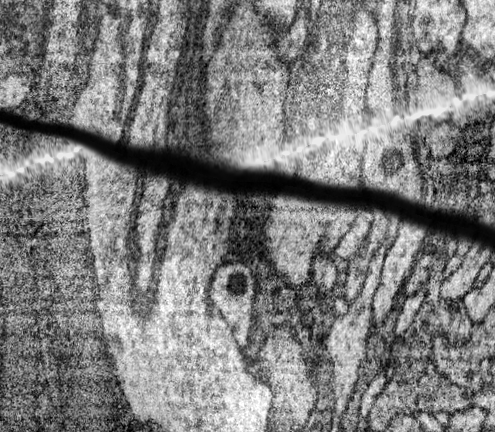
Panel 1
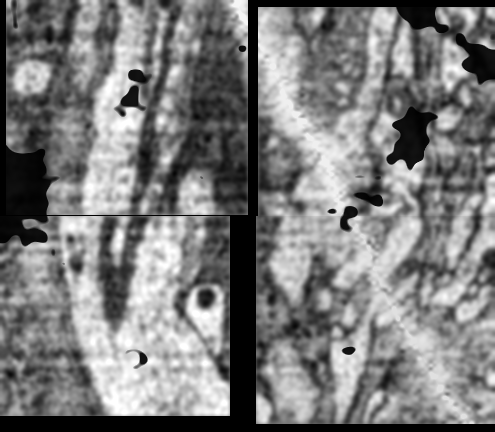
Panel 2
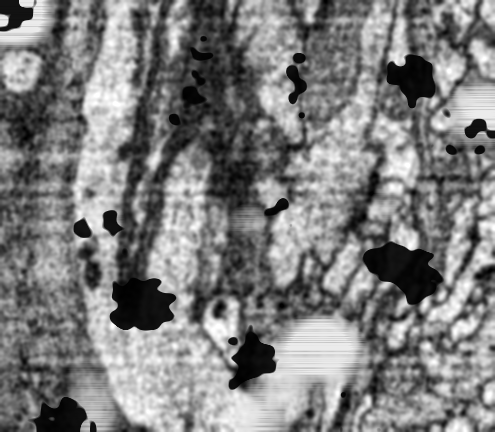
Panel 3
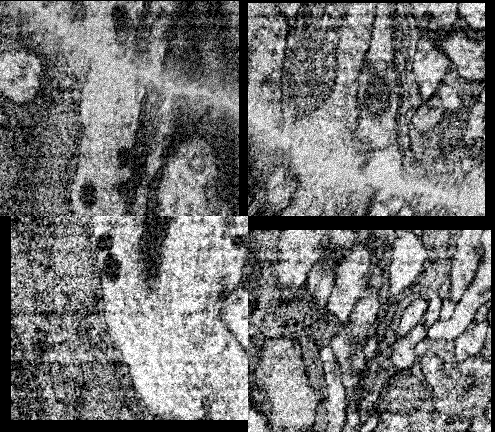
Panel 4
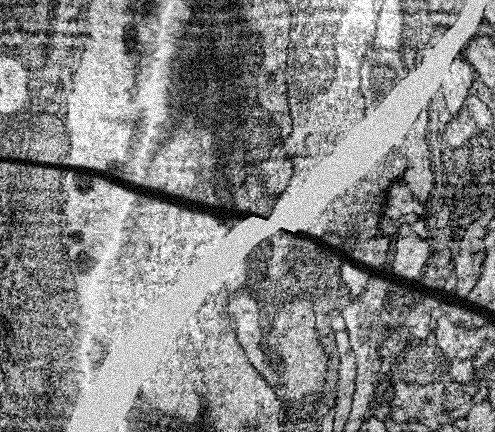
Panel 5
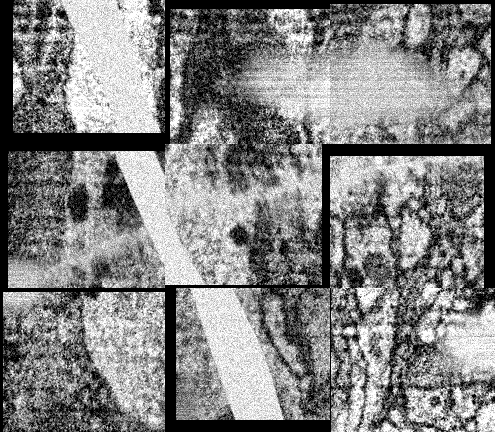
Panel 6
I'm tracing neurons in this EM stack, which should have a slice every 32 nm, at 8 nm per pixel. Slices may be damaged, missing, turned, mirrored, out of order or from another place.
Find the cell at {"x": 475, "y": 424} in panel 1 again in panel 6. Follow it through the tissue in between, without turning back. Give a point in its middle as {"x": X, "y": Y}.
{"x": 492, "y": 422}

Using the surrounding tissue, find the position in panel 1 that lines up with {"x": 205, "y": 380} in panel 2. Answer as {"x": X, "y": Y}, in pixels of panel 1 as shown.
{"x": 232, "y": 374}

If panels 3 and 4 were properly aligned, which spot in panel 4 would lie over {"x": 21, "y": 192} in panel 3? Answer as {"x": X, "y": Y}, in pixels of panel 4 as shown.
{"x": 20, "y": 196}

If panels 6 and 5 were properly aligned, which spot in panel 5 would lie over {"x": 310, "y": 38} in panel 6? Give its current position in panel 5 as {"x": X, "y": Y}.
{"x": 288, "y": 24}

